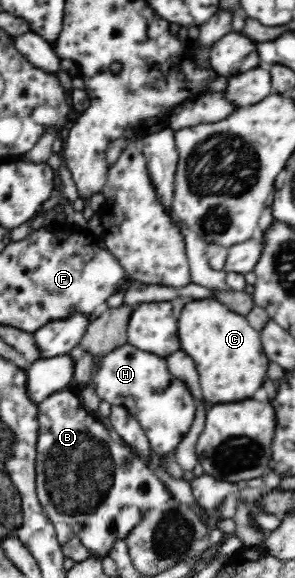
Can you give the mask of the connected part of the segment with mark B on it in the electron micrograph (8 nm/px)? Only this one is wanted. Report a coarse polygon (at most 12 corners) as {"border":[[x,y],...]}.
{"border":[[76,388],[38,404],[36,492],[89,557],[174,495]]}

